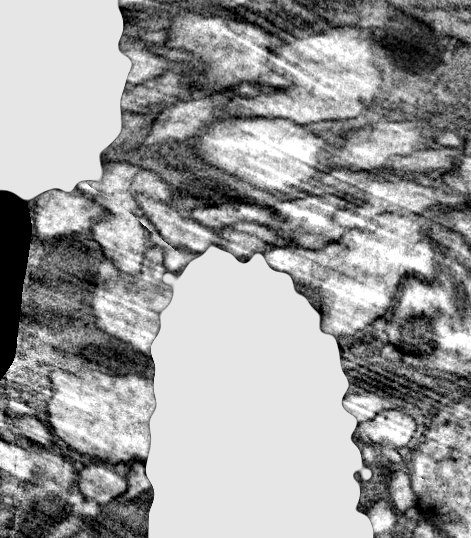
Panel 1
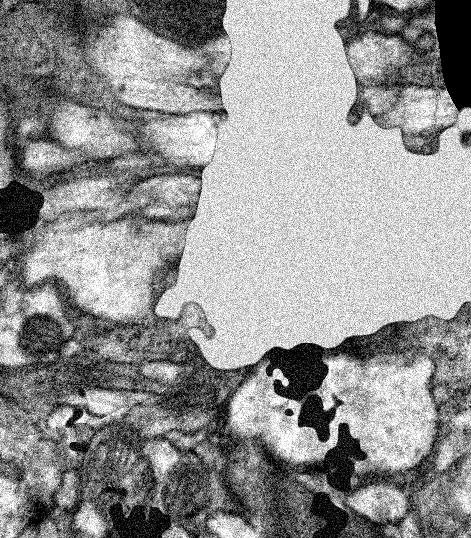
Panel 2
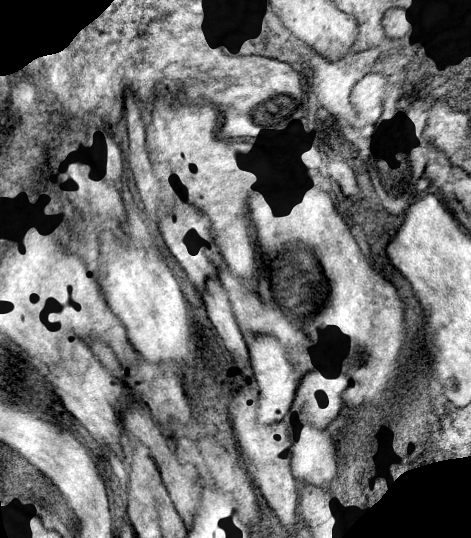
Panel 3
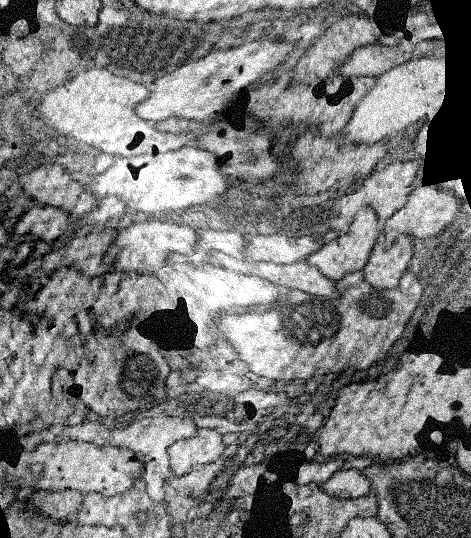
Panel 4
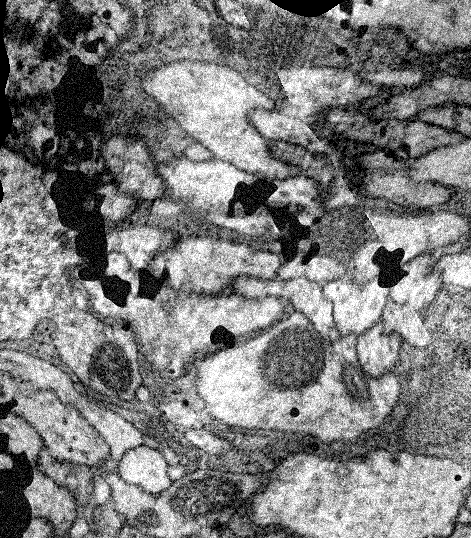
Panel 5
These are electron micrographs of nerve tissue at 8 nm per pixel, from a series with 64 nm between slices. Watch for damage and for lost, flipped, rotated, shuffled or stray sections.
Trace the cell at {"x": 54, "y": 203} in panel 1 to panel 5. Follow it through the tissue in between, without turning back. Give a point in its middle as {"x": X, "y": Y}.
{"x": 412, "y": 287}

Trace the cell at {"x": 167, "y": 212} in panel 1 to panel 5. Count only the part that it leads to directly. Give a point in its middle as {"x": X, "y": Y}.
{"x": 351, "y": 309}

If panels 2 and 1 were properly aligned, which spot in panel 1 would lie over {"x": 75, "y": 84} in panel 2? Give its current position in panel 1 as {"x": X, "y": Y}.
{"x": 411, "y": 106}

